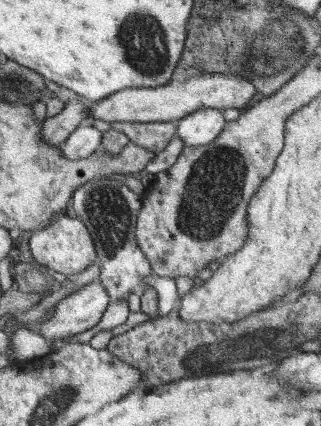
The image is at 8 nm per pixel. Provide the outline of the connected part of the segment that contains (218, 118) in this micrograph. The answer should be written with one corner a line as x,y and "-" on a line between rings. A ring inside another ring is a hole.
200,109
179,120
178,138
185,146
204,146
214,142
227,121
223,110

